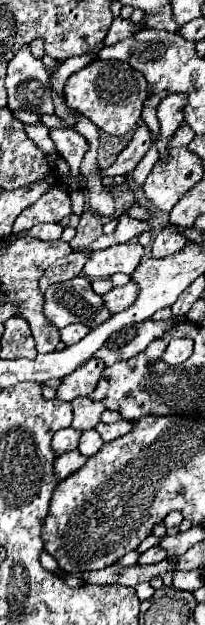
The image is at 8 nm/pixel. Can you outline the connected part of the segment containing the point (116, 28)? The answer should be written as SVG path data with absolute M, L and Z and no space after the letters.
M115 18L115 20L113 20L113 26L109 28L109 34L107 34L107 36L105 36L105 40L103 40L103 44L105 44L105 46L117 44L119 40L129 38L129 36L131 36L131 34L135 34L135 32L137 32L137 28L133 26L133 22L131 22L131 20Z

